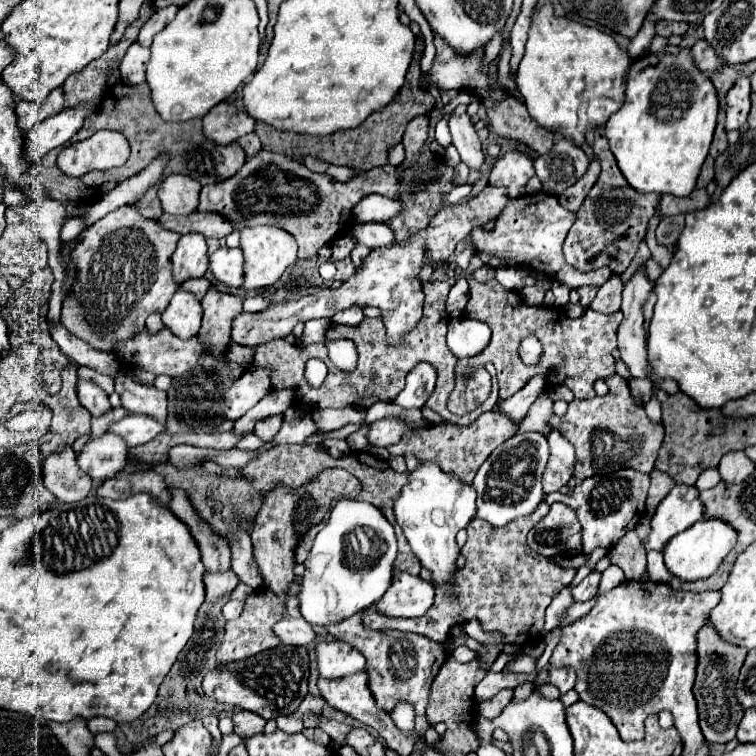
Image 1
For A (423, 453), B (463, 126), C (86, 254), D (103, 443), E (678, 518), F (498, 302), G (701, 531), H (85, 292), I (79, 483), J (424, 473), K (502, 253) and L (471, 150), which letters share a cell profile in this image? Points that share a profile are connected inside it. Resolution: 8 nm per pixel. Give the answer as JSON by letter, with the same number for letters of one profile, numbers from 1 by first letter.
{"A":1,"B":2,"C":3,"D":4,"E":5,"F":6,"G":7,"H":3,"I":8,"J":9,"K":10,"L":2}

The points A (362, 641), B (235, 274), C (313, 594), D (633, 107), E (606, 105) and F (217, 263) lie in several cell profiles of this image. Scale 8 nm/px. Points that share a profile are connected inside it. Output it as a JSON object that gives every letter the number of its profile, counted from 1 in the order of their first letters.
{"A":1,"B":2,"C":3,"D":4,"E":5,"F":2}

